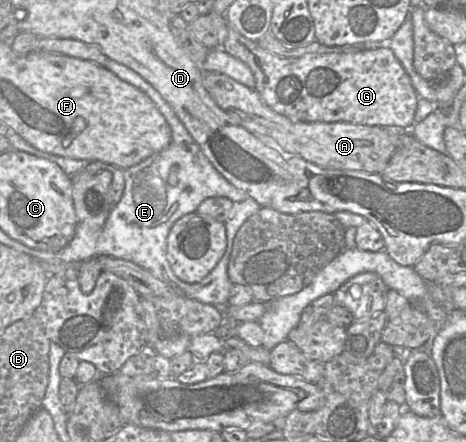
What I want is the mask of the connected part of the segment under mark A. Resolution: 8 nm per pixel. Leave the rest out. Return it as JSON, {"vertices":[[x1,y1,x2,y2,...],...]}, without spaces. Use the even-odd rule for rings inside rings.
{"vertices":[[203,72,203,85,207,92,210,94,215,103,231,118,235,119,236,122,244,127,249,132,253,133,256,136,267,136,274,139,286,152,292,153,294,155,299,155,301,158,309,161,315,165,318,165,322,168,326,169,341,169,341,170,356,170,356,171,365,171,367,173,378,173,381,174,382,171,386,168,389,163,389,160,395,150,399,147,399,134,402,131,409,130,396,130,396,129,387,129,379,126,369,126,369,125,356,125,351,123,344,122,333,122,333,123,325,123,325,122,297,122,292,121,289,118,280,115,273,111,266,103,262,100,261,96,254,89,248,88,241,83,238,83,234,79,228,77,227,75,214,73,214,72]]}

